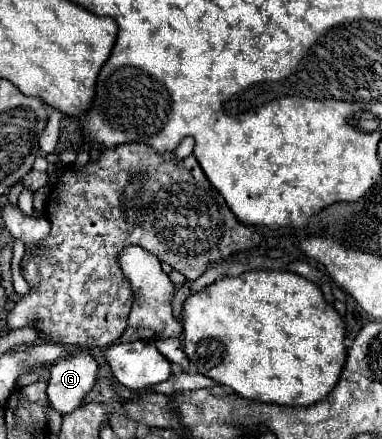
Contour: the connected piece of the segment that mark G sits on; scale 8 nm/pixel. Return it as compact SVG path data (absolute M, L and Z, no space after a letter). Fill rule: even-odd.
M75 349L49 369L47 397L55 411L67 415L75 411L97 381L97 361L89 349Z

